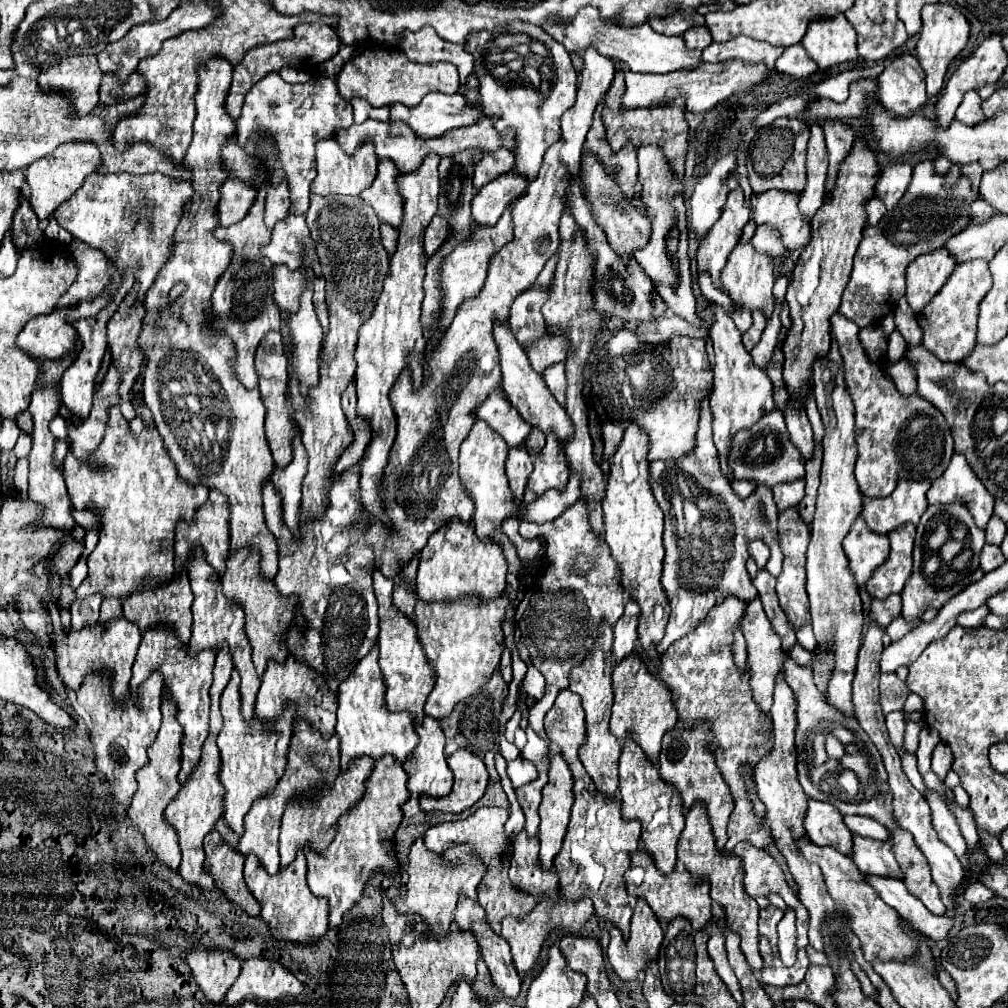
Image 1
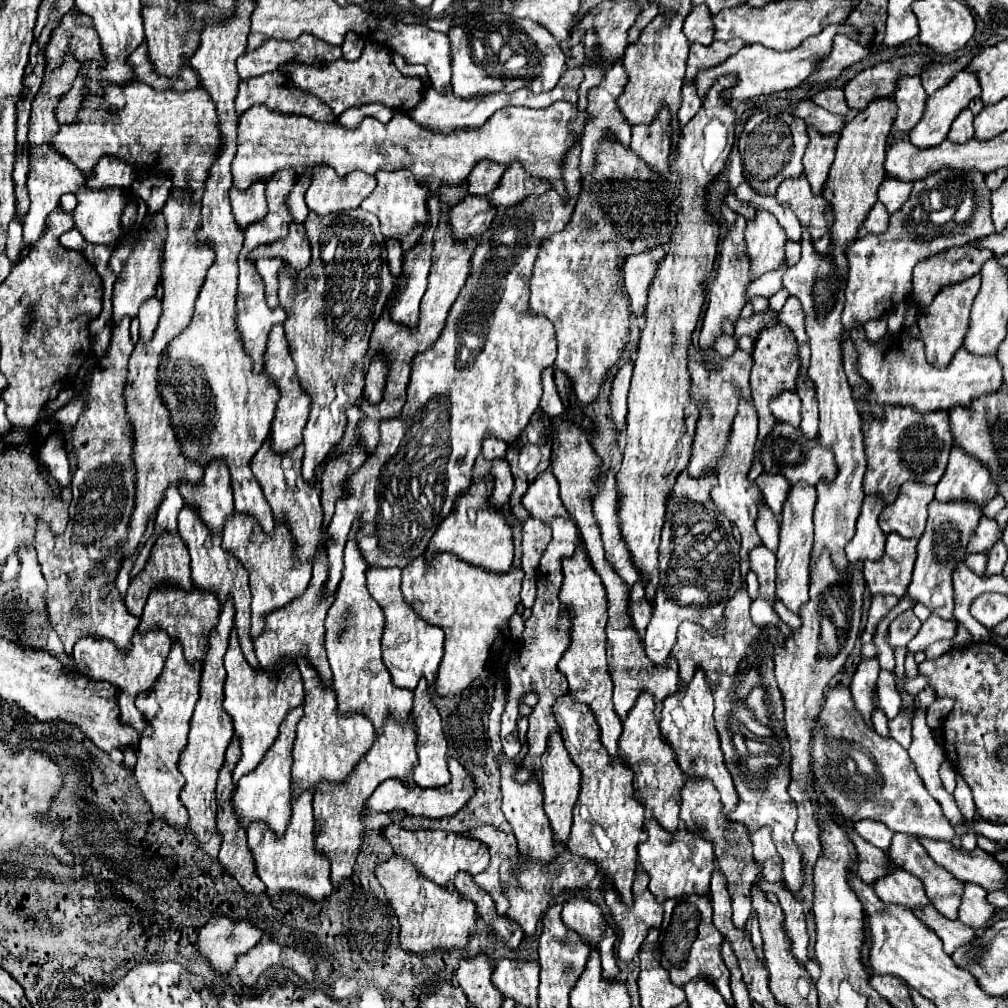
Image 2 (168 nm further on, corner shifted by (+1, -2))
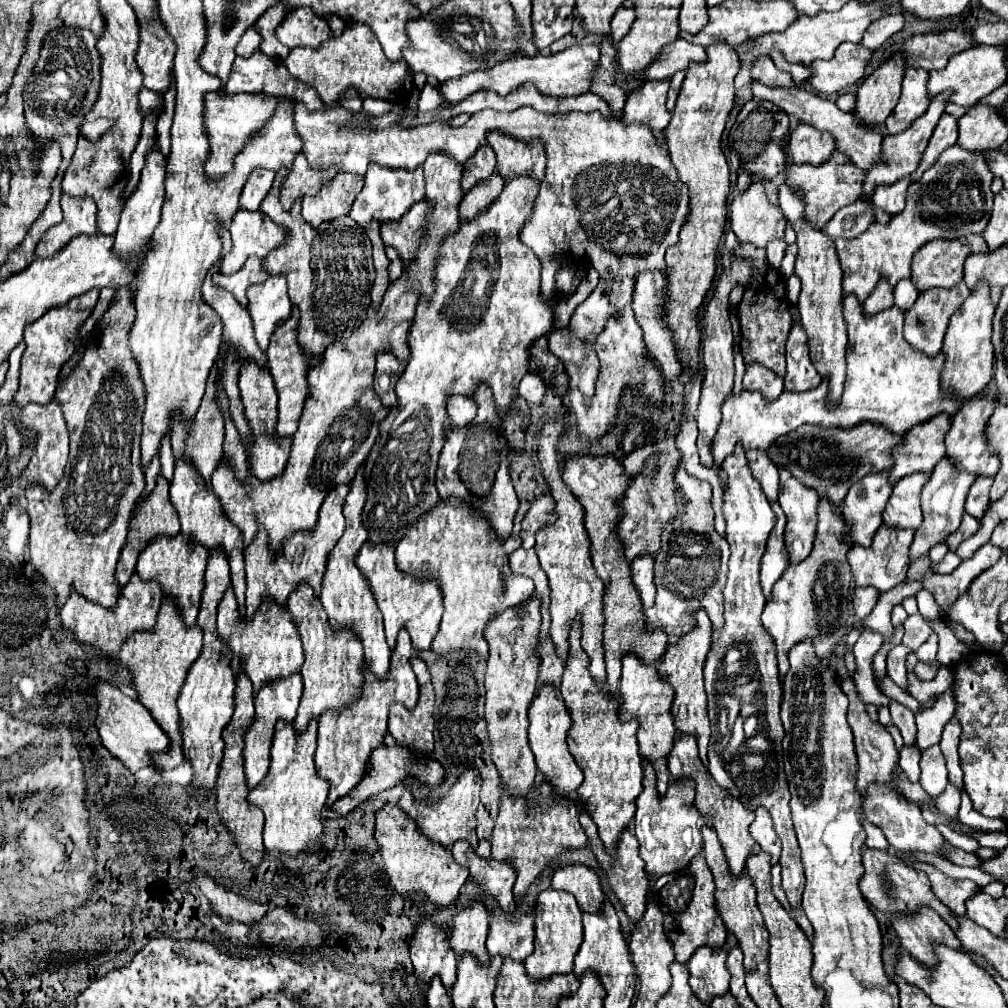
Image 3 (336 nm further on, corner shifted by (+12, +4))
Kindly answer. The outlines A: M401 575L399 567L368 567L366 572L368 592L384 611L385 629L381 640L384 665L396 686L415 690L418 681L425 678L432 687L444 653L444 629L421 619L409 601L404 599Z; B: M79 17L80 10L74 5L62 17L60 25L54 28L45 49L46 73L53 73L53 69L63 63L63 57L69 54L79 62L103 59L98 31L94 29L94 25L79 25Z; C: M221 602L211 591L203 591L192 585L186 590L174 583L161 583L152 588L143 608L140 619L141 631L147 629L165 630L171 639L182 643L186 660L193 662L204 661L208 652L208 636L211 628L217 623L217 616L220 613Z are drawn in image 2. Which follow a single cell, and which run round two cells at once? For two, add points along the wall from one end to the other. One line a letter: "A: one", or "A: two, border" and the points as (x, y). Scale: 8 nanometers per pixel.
A: one
B: one
C: one

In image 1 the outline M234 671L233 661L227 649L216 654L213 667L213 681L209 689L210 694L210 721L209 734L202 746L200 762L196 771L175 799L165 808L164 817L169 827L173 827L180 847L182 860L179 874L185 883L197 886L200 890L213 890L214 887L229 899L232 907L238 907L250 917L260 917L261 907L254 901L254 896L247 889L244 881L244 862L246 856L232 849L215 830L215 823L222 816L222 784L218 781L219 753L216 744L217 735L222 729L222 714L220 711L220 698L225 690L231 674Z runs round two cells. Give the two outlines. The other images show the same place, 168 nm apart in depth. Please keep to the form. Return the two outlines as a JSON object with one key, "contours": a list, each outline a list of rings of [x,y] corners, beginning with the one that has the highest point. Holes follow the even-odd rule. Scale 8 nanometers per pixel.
{"contours":[[[[227,649],[220,650],[216,654],[216,662],[213,667],[213,681],[209,689],[210,694],[210,721],[209,734],[202,746],[200,762],[197,764],[196,771],[192,773],[191,780],[188,781],[179,792],[175,799],[165,808],[164,817],[169,827],[173,827],[180,847],[182,860],[179,867],[179,874],[185,883],[197,886],[200,890],[211,891],[214,888],[213,879],[204,869],[205,852],[204,838],[208,837],[215,829],[215,823],[222,816],[222,784],[218,781],[219,753],[216,744],[217,735],[222,729],[222,714],[220,711],[220,698],[225,690],[231,674],[234,671],[233,661]]],[[[215,830],[204,838],[204,869],[213,879],[214,887],[229,899],[232,907],[238,907],[250,917],[260,917],[261,907],[247,889],[244,881],[246,856],[232,849]]]]}

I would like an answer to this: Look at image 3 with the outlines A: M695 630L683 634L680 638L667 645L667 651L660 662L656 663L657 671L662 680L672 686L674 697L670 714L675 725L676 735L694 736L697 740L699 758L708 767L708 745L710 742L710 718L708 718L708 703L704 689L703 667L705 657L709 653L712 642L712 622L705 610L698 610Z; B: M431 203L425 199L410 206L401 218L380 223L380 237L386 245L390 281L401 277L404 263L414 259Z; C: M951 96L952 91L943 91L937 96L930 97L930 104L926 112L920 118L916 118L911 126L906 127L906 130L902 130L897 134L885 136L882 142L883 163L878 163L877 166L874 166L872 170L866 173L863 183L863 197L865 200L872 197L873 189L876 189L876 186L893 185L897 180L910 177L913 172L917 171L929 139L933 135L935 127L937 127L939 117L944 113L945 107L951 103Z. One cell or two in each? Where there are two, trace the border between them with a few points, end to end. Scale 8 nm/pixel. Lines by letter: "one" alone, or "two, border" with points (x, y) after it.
A: one
B: two, border (386, 247), (391, 246), (404, 262)
C: one

